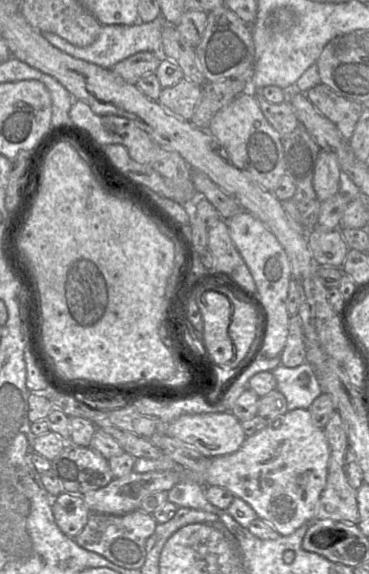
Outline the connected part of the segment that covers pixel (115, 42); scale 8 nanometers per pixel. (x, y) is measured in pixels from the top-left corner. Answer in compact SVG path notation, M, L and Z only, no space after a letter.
M158 17L151 22L137 22L132 25L102 25L98 38L86 47L75 46L54 33L42 32L42 34L46 40L62 52L103 68L111 69L116 63L138 52L161 53L164 24L163 18Z

